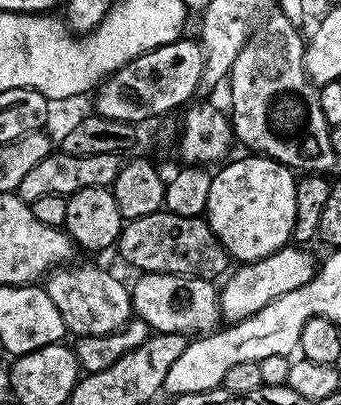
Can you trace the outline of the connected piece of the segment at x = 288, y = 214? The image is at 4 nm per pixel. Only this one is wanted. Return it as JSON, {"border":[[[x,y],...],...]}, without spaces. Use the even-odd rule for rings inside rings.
{"border":[[[250,153],[247,159],[238,159],[235,163],[227,162],[227,167],[219,166],[214,171],[211,189],[208,190],[208,201],[204,218],[216,237],[230,254],[231,260],[251,263],[268,257],[291,242],[296,221],[296,175],[291,168],[278,163],[263,154]]]}

